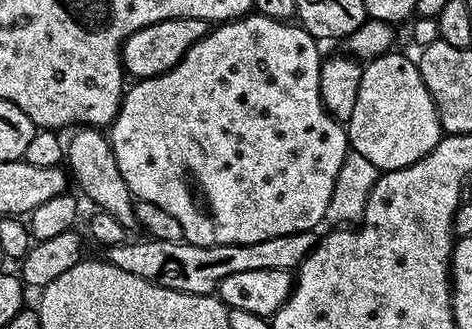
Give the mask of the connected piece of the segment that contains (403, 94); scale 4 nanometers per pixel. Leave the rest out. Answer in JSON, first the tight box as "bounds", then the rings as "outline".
{"bounds":[345,53,441,172],"outline":[[[395,53],[382,54],[363,66],[361,88],[357,88],[357,105],[353,108],[353,116],[345,124],[350,149],[365,156],[365,160],[370,160],[381,172],[400,170],[421,160],[441,137],[439,113],[429,96],[429,88],[425,88],[425,80],[421,80],[418,65],[412,59],[410,62],[405,55]]]}

